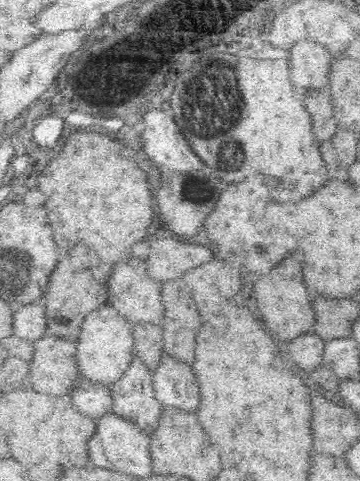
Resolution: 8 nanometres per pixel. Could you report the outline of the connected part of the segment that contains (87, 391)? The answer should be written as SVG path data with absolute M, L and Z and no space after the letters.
M80 376L80 384L76 386L70 396L72 404L76 406L79 412L100 418L106 411L111 410L112 397L106 386L112 386L114 382L108 385L98 383L86 376Z

